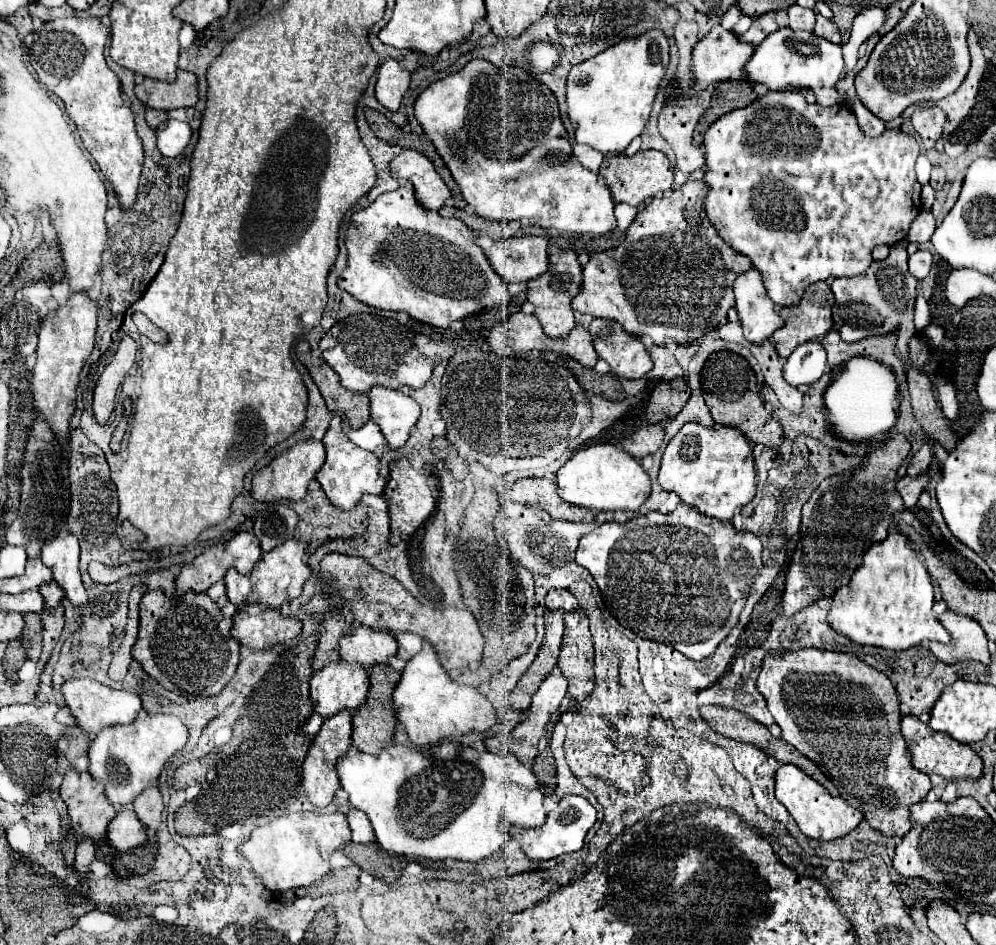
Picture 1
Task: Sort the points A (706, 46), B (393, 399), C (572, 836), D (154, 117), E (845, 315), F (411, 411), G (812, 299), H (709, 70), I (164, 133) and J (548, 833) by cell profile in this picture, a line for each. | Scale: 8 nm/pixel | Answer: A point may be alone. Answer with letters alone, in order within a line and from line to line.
A H
B F
C J
D
E
G
I

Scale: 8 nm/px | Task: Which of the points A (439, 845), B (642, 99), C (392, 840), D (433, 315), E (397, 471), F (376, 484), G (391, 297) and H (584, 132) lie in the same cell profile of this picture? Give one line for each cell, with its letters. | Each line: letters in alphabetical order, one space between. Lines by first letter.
A C
B H
D G
E
F

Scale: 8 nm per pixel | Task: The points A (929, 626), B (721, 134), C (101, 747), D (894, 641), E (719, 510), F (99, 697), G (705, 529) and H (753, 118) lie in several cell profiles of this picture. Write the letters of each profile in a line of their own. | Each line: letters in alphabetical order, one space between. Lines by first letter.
A D
B H
C
E
F
G

